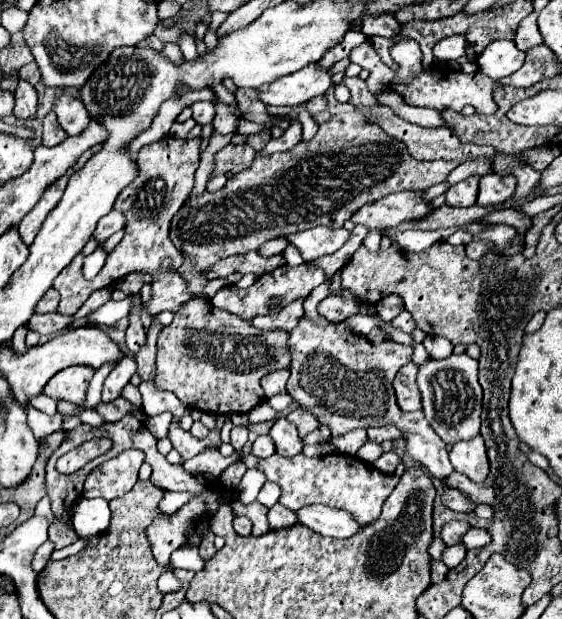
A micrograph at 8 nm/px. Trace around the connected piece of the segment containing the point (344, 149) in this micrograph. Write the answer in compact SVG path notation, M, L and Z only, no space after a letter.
M356 106L352 112L332 116L310 142L300 142L294 150L270 156L256 152L252 168L236 174L218 192L204 192L180 208L176 220L172 220L170 236L176 248L196 256L196 266L182 268L180 272L192 294L204 290L204 274L228 256L258 250L272 238L304 228L322 224L342 228L352 212L368 202L376 202L392 192L426 190L444 182L456 164L412 158L406 144L390 138L372 122L368 112L370 108Z

